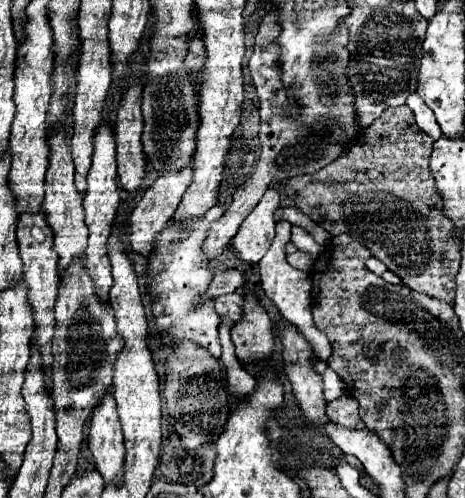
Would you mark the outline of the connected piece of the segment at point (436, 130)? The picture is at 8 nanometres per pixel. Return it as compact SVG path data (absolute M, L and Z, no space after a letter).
M412 92L406 100L406 106L414 112L416 116L416 124L420 126L422 132L426 132L428 136L432 136L434 140L440 138L440 126L436 124L436 118L432 116L432 110L424 104L424 100L420 100L420 94L418 92Z

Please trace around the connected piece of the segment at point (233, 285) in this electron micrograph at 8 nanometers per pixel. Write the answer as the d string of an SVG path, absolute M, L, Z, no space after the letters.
M226 268L220 274L216 274L216 278L210 284L208 294L214 294L214 298L218 298L220 294L230 294L230 292L238 292L242 290L246 282L246 274L236 270L236 268Z

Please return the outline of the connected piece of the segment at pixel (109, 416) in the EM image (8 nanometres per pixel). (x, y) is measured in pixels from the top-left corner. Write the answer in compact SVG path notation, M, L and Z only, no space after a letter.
M108 392L102 398L102 402L94 408L88 434L88 448L96 460L96 468L100 470L106 482L122 480L124 440L112 392Z

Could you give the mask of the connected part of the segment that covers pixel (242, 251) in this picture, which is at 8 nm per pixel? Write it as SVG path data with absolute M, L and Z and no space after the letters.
M268 188L256 208L240 224L236 236L230 242L240 260L256 264L268 252L274 238L274 212L278 206L280 192L276 188Z

